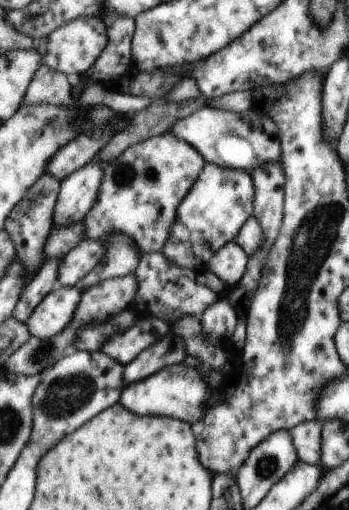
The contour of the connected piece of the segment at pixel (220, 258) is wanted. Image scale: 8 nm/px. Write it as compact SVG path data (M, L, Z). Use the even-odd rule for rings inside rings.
M232 240L210 257L208 270L229 288L242 280L248 261L247 254Z

